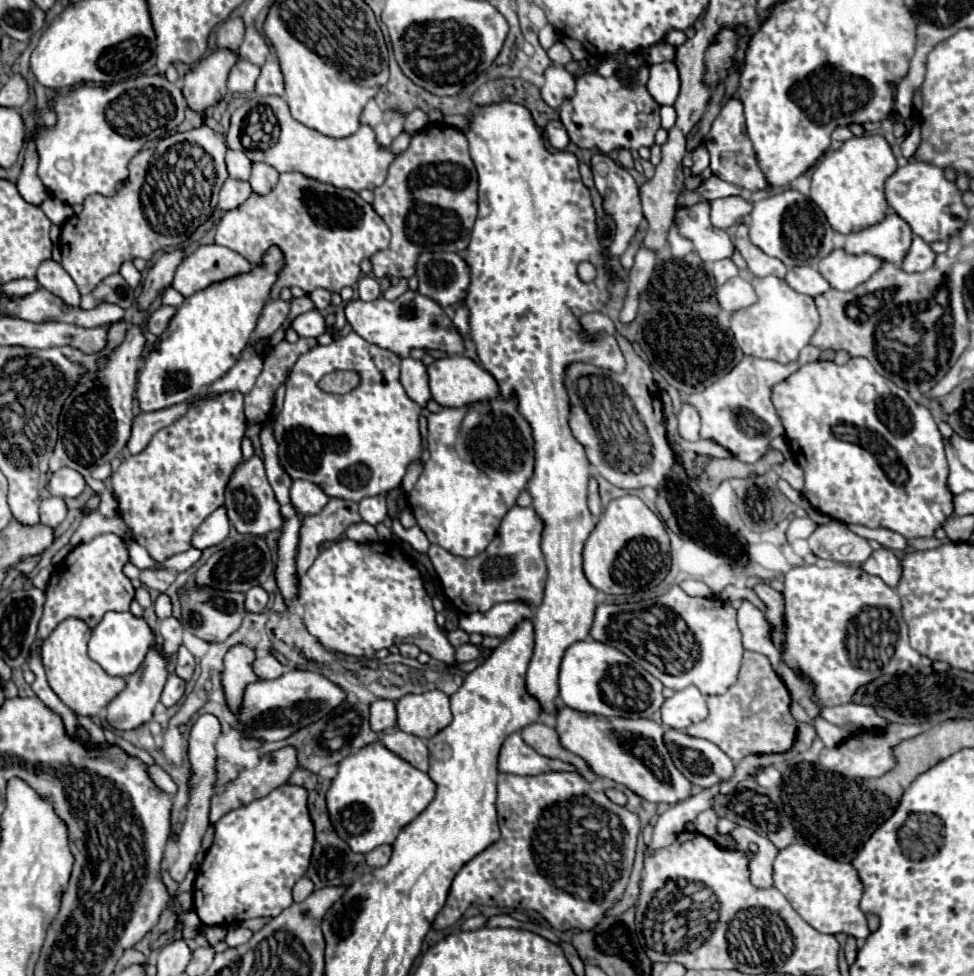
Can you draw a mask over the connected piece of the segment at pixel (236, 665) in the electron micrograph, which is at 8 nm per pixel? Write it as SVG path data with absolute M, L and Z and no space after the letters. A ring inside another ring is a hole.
M235 644L225 654L225 668L223 668L223 690L225 700L231 708L231 712L237 712L241 706L241 694L247 684L255 682L257 676L251 670L251 660L255 658L255 652L245 644Z

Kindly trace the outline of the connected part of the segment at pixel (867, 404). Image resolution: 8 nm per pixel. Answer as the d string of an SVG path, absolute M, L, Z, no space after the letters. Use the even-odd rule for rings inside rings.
M853 358L849 360L849 364L845 366L835 366L833 362L813 362L809 366L803 366L801 370L797 370L795 374L791 374L785 382L779 382L777 386L773 386L773 404L779 412L779 416L783 418L783 426L785 426L785 434L787 434L787 440L789 440L789 446L793 450L793 456L797 460L797 464L803 468L805 472L805 490L803 490L803 496L823 514L843 522L843 524L861 524L861 526L867 526L867 528L887 528L887 530L893 530L893 532L899 532L901 536L905 536L907 540L913 540L913 538L929 538L935 534L937 528L941 528L945 524L947 518L953 516L953 494L947 486L947 476L949 476L949 466L947 466L947 458L945 458L945 442L943 442L943 436L931 416L931 412L917 404L915 400L911 400L911 396L895 386L893 382L889 382L887 378L883 378L881 374L875 372L875 368L871 366L869 360L865 358ZM867 386L873 386L875 390L875 396L873 400L865 400L863 392Z

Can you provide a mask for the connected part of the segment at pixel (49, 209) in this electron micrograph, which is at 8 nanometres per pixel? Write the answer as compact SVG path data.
M53 196L47 198L47 200L41 204L41 210L43 210L45 216L47 216L53 224L57 224L57 226L63 226L65 220L73 216L73 208L71 208L69 204L65 204L65 202L57 202L57 198L53 198Z

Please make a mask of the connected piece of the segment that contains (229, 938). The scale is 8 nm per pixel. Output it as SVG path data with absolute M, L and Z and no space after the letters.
M237 926L237 928L233 928L233 930L227 932L225 942L227 942L227 946L241 946L241 944L245 944L251 936L253 936L251 930L247 930L247 928L243 928L243 926Z

